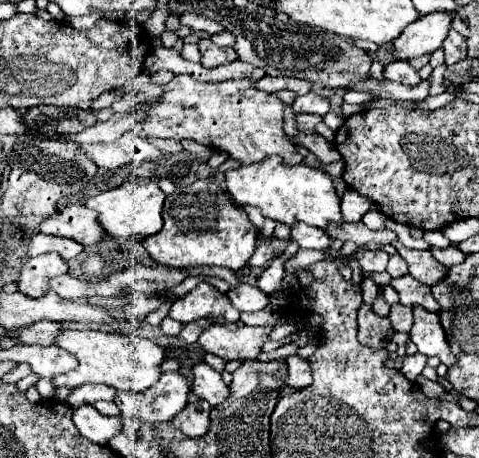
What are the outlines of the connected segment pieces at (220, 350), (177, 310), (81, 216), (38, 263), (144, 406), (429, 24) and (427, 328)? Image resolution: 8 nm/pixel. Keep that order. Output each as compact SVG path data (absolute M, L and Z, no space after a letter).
M221 324L207 328L199 336L199 344L205 352L229 360L257 360L263 344L269 340L271 326L243 326L235 332Z
M201 282L195 290L173 302L169 316L181 324L189 324L207 316L221 316L227 322L239 320L239 312L231 306L231 300L207 282Z
M81 204L67 206L65 210L49 216L39 226L39 230L43 234L77 240L87 248L91 248L97 242L107 238L103 234L103 226L99 226L99 220L95 218L95 210L91 210L87 206L81 206Z
M47 252L37 258L29 258L29 262L21 268L21 276L17 280L17 286L23 294L31 298L39 298L41 294L49 292L49 280L61 274L67 274L69 266L59 254Z
M165 372L159 382L145 392L117 392L115 404L123 416L155 428L159 422L171 422L187 406L189 392L191 382L185 376L179 372Z
M431 12L411 22L407 30L393 42L393 56L397 60L411 60L423 54L431 54L441 48L451 28L451 12Z
M415 306L413 314L415 322L409 336L417 344L419 352L425 356L437 356L445 366L453 366L457 358L449 348L439 316L435 312L427 312L423 306Z

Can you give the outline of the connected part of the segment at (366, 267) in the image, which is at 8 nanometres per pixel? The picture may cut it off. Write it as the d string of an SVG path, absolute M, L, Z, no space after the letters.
M373 250L373 252L357 252L355 258L359 260L363 274L367 274L367 272L383 272L387 266L389 254L383 250Z

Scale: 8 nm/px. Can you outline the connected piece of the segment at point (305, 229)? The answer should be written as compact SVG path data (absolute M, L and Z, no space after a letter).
M303 222L291 228L291 240L295 240L301 248L319 248L319 250L327 250L333 242L333 238L329 238L325 230L307 226Z

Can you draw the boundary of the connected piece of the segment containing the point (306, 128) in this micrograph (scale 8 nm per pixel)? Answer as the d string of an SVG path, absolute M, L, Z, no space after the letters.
M297 114L295 116L295 122L297 122L297 128L303 130L303 132L313 132L315 126L322 121L321 116L315 116L315 114Z

